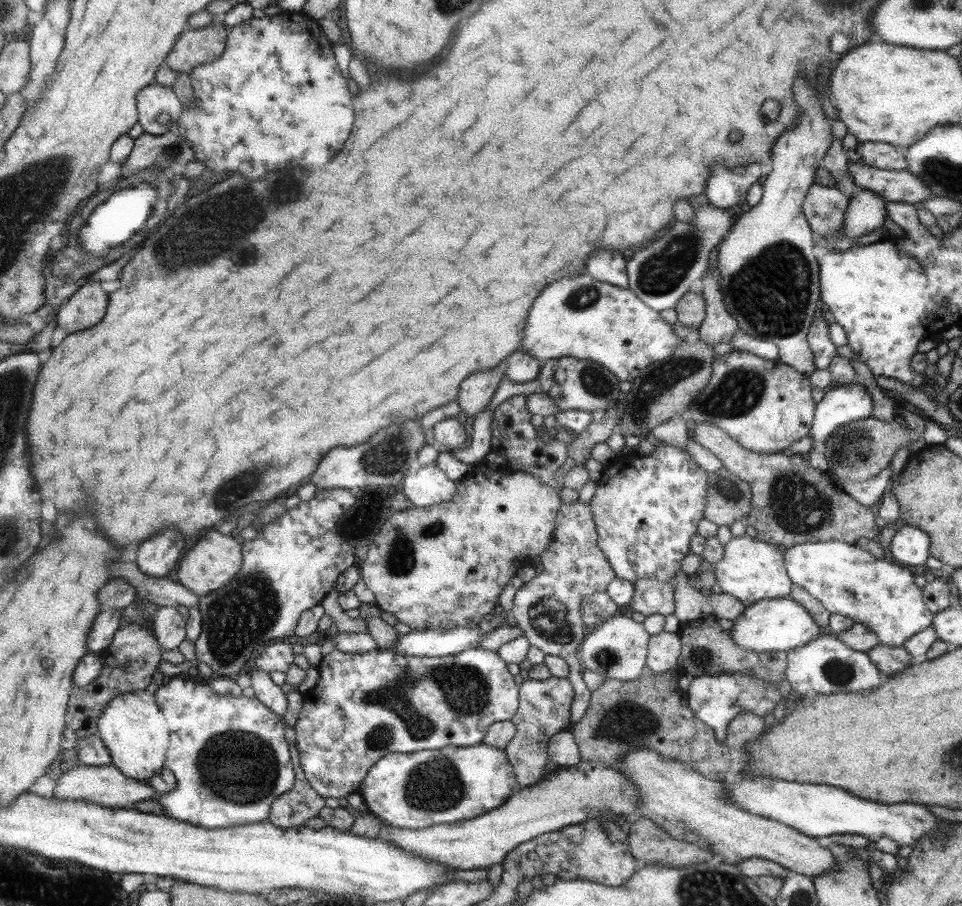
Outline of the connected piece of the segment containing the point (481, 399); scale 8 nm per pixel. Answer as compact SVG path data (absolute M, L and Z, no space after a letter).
M494 367L471 373L466 380L463 380L456 398L461 412L467 417L475 417L485 410L497 390L497 384L501 382L501 376L503 373Z

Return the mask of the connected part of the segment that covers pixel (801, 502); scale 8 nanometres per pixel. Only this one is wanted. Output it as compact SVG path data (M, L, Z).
M708 423L695 425L690 440L709 450L730 474L750 484L752 509L749 515L743 518L743 524L755 529L756 539L760 542L785 550L807 542L840 541L856 545L859 538L875 540L875 536L879 534L881 528L875 526L875 514L871 512L871 508L865 508L862 503L851 498L826 472L811 467L802 456L784 455L782 452L774 454L751 452L739 446L723 430Z

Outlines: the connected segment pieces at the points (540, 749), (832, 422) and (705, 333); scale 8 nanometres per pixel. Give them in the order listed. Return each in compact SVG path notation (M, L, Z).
M550 677L547 680L525 680L519 687L519 708L510 718L515 727L513 738L504 748L507 761L513 767L516 784L522 787L535 785L545 774L545 763L548 759L545 748L551 736L557 732L570 730L569 706L573 700L573 690L567 678Z
M860 381L839 387L831 386L815 406L814 421L806 437L811 438L815 444L824 443L835 428L868 418L871 412L871 398Z
M715 266L707 267L703 278L701 278L703 294L705 302L705 320L698 326L698 340L713 345L715 343L729 342L732 334L738 329L737 323L723 307L723 297L717 291L719 286L719 273Z

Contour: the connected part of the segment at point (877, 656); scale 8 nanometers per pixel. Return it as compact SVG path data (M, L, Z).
M877 644L873 648L869 648L866 653L869 655L870 661L878 667L882 678L893 677L895 674L902 672L903 668L911 665L909 653L902 646Z

